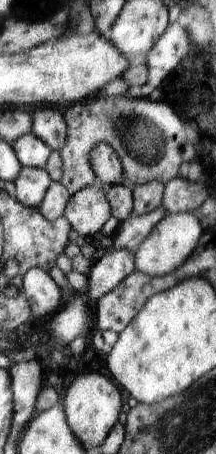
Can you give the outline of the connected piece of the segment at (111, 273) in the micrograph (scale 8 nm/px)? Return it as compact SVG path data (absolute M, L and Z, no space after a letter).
M114 249L104 253L91 267L87 277L87 291L90 301L96 303L97 299L108 295L135 270L135 254L127 249Z

